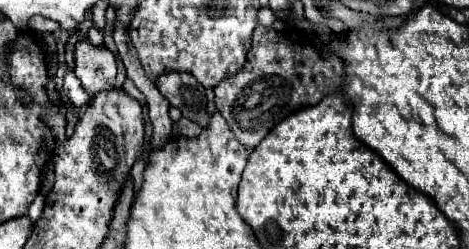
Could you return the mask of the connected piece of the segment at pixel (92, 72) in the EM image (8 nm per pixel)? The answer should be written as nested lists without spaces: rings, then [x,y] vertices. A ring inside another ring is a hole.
[[[81,40],[75,50],[75,76],[89,94],[97,90],[113,90],[117,76],[117,60],[107,48],[95,48],[89,40]]]

